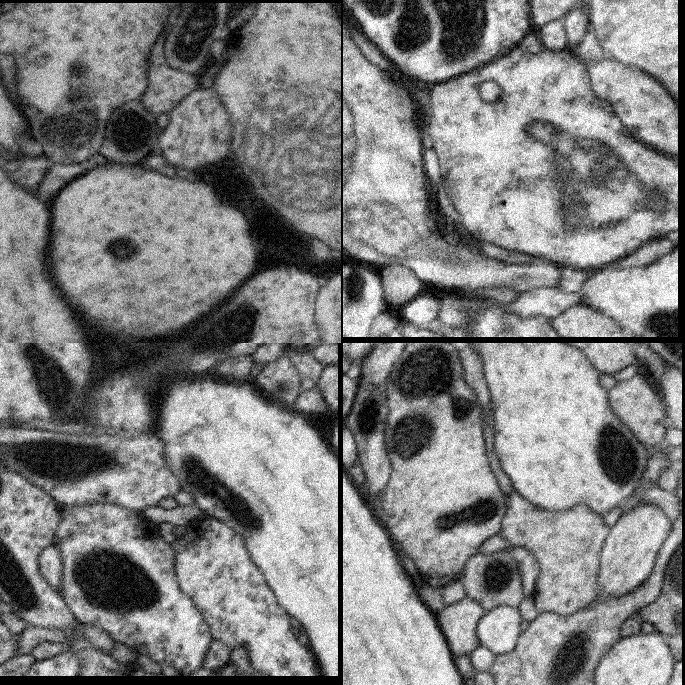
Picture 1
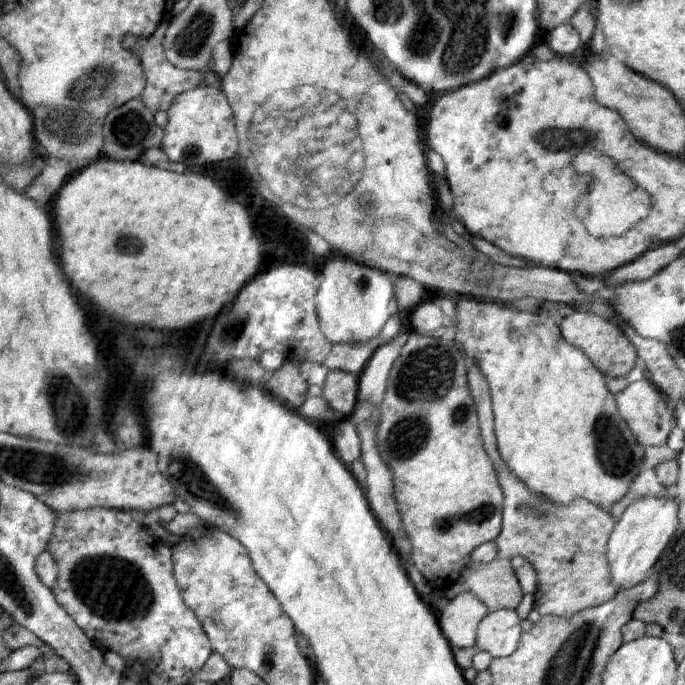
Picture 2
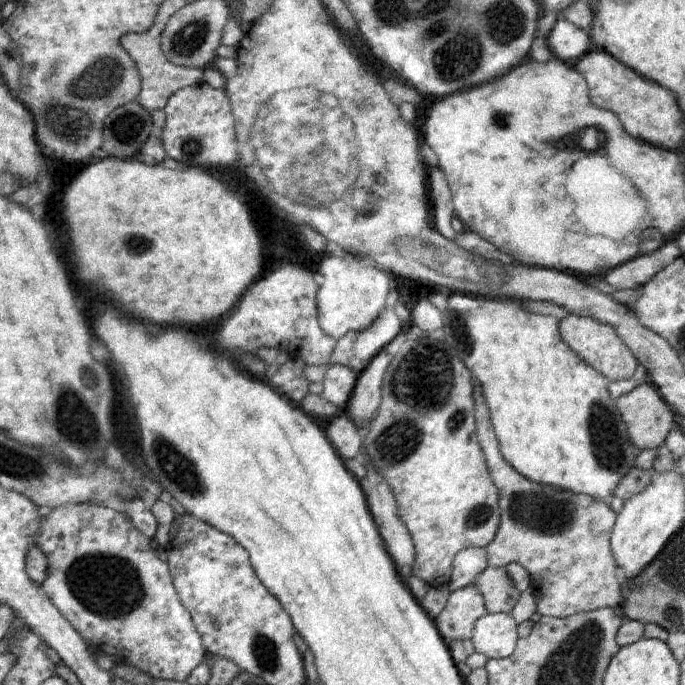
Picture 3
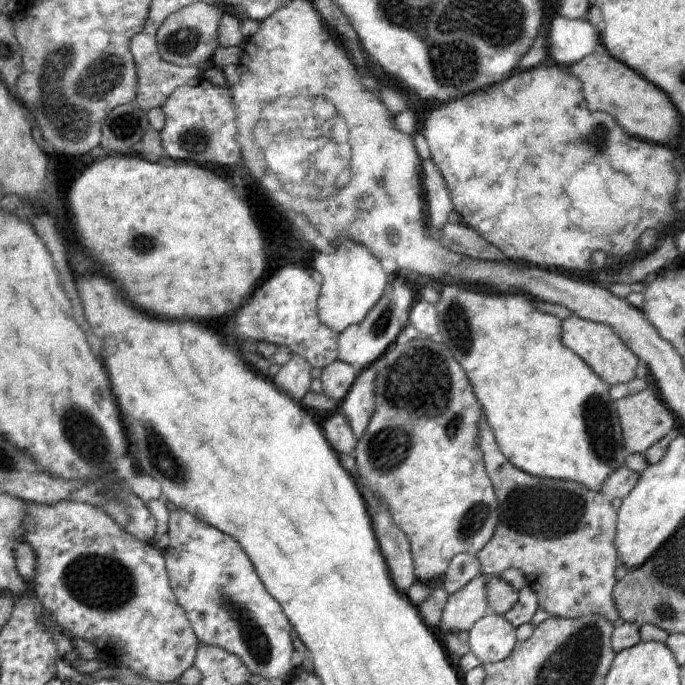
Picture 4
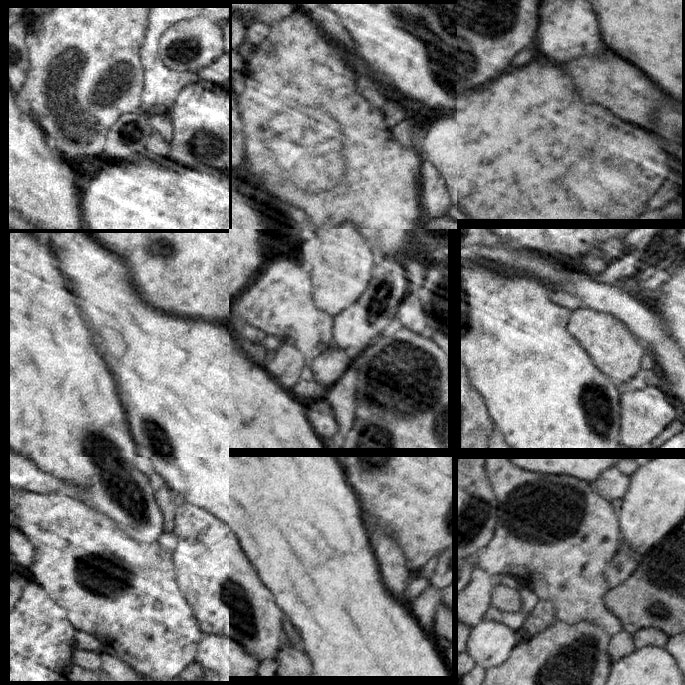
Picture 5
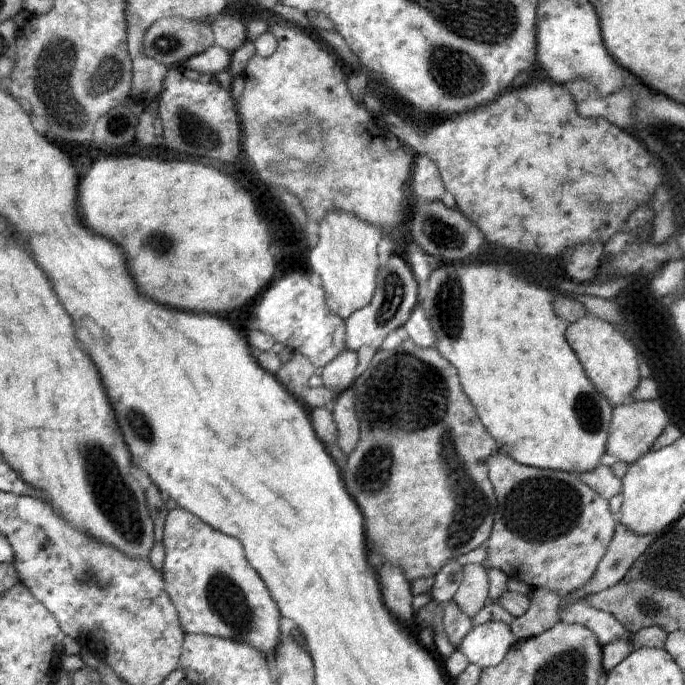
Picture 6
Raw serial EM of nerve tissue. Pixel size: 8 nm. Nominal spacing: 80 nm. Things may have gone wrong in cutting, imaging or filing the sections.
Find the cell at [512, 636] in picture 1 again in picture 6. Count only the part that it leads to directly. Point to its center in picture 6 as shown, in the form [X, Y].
[486, 645]

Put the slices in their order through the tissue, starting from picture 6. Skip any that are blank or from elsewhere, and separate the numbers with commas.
6, 5, 4, 3, 2, 1

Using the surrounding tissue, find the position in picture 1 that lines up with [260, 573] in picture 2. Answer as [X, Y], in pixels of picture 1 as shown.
[255, 563]

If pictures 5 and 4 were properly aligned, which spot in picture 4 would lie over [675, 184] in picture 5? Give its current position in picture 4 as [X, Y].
[679, 194]

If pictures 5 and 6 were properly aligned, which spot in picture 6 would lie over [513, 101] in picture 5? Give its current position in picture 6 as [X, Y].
[517, 111]

